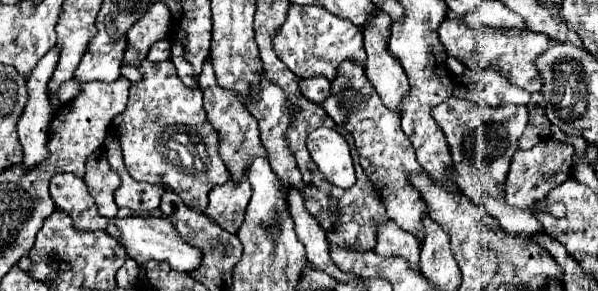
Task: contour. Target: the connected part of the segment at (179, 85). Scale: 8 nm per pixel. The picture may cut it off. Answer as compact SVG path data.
M171 61L163 63L141 63L141 83L133 83L129 89L129 103L123 113L113 117L111 127L115 129L115 135L119 139L125 167L129 175L135 181L145 183L165 183L169 189L173 189L189 207L193 209L205 209L207 205L207 193L213 185L221 185L229 181L229 171L225 163L219 157L217 149L217 131L209 125L207 113L203 109L203 93L201 89L189 89L183 81L179 81Z

